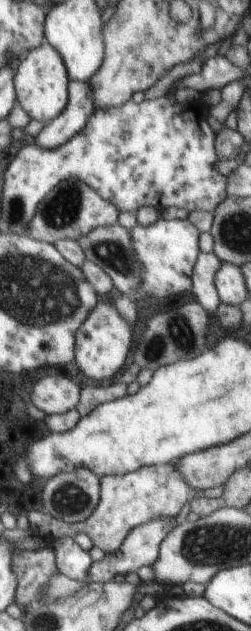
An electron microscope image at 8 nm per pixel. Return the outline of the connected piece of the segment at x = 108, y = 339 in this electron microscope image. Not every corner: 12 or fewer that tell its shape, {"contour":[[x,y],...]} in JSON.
{"contour":[[99,301],[77,329],[75,361],[96,381],[124,367],[132,328]]}

